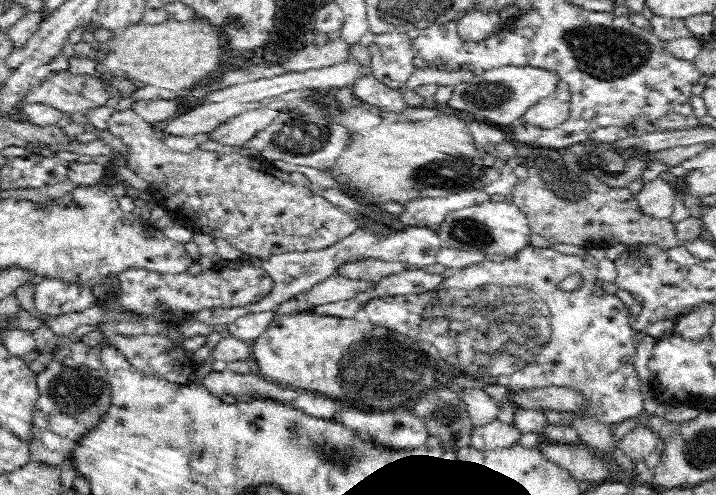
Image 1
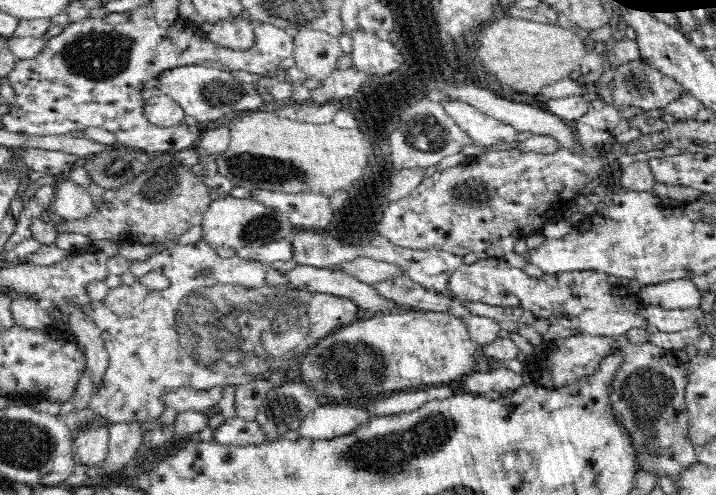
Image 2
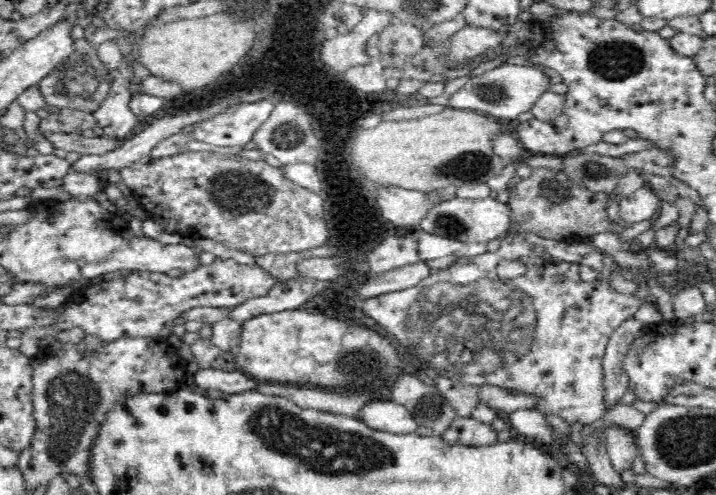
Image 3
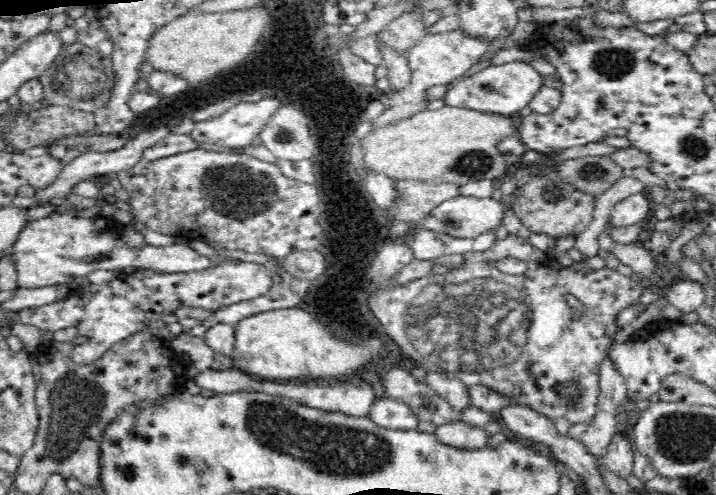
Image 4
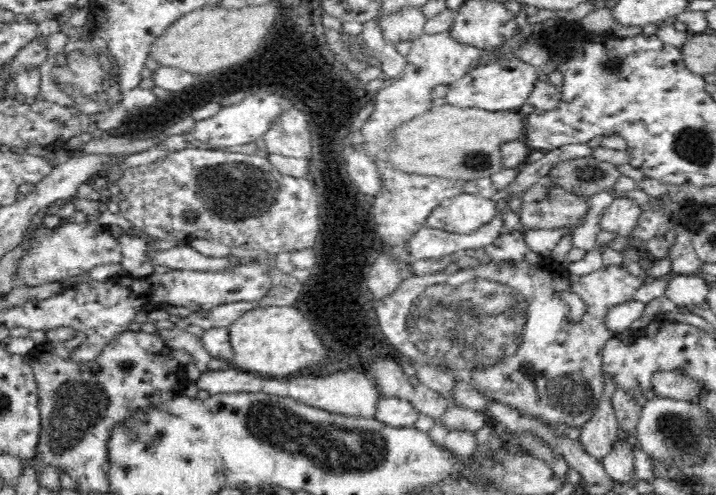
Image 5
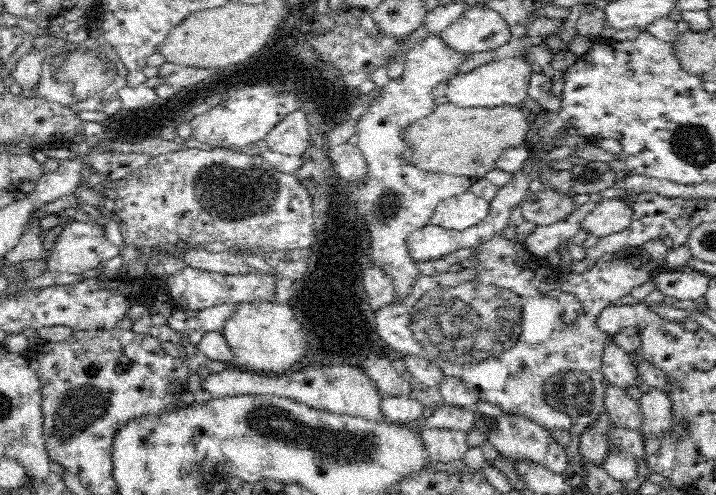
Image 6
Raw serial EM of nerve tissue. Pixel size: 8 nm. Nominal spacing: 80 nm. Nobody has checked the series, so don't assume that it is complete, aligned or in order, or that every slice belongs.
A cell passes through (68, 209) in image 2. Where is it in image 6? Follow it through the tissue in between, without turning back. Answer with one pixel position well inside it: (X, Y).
(609, 217)

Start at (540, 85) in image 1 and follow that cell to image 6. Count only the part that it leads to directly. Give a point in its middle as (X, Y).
(504, 83)

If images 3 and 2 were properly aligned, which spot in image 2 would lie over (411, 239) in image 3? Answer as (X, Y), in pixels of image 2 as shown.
(304, 239)

